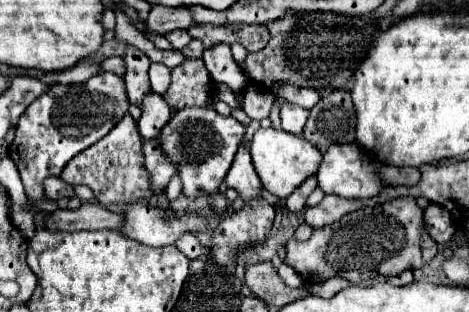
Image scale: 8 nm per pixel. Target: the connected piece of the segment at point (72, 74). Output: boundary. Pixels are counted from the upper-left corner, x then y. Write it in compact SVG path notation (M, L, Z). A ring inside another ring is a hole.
M86 61L86 63L78 63L76 67L72 67L72 69L68 69L68 71L60 71L60 73L40 73L40 71L20 71L20 73L36 75L36 77L42 79L44 83L70 85L70 83L84 83L86 79L90 79L92 75L96 75L98 71L100 71L100 63Z

